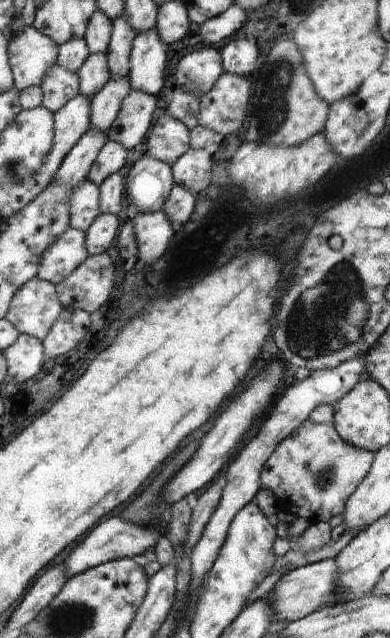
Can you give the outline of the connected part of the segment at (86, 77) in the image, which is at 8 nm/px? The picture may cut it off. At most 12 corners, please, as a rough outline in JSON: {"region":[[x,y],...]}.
{"region":[[107,53],[89,54],[79,93],[92,98],[110,80]]}

